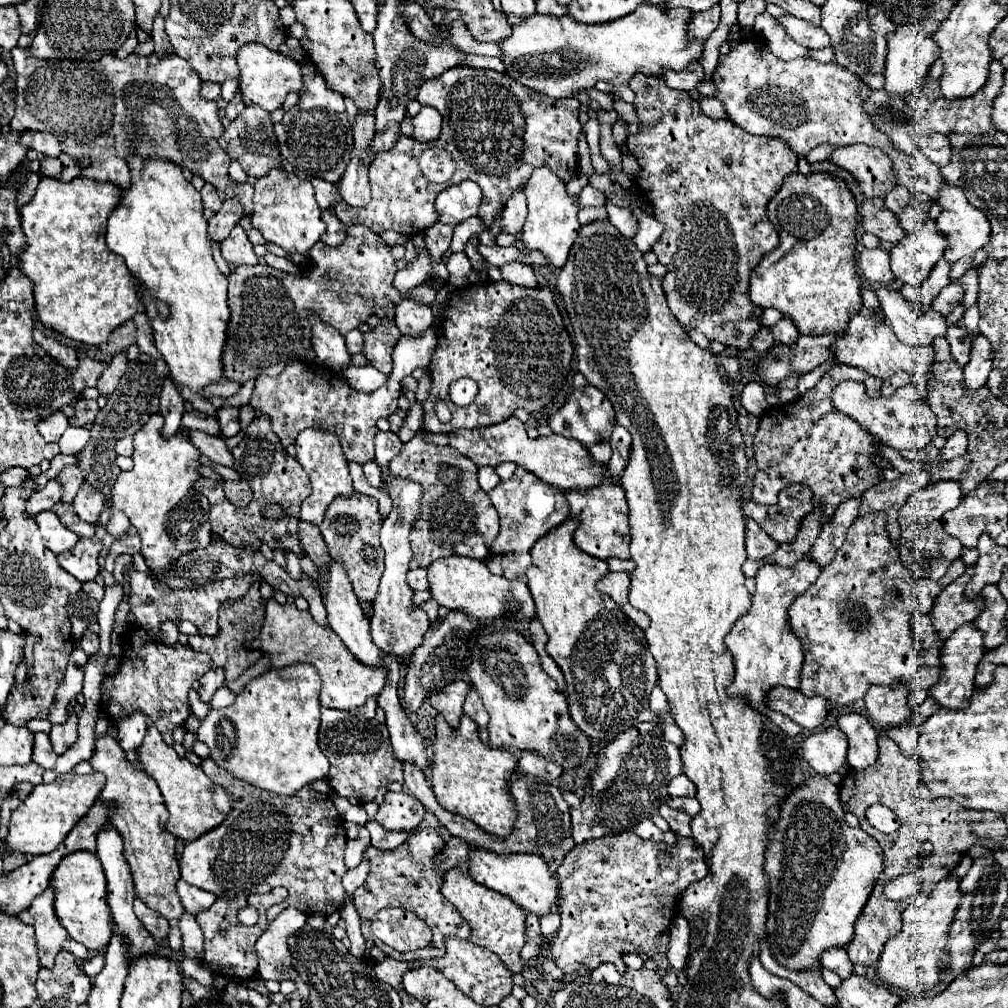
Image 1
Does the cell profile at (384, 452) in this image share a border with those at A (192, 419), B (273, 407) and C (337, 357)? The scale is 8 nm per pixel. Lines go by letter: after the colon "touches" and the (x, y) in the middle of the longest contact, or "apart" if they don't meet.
A: apart
B: touches (373, 445)
C: apart

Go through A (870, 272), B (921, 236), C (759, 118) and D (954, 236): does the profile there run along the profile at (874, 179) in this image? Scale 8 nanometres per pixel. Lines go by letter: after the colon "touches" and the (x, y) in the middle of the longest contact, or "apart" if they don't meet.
A: apart
B: apart
C: touches (878, 148)
D: apart

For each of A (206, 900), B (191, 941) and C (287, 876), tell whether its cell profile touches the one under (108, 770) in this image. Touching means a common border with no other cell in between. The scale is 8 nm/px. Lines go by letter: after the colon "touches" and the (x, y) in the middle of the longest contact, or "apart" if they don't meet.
A: touches (179, 896)
B: touches (180, 929)
C: touches (178, 867)

